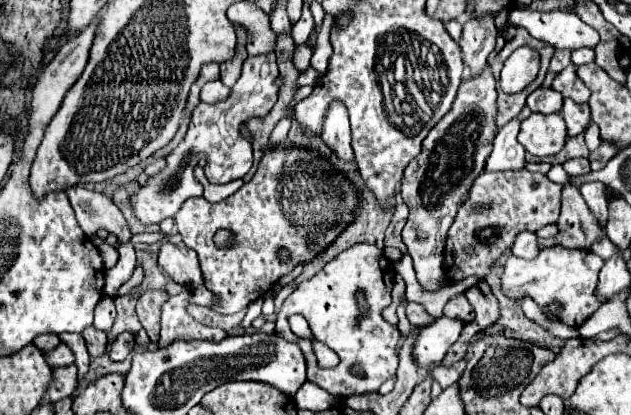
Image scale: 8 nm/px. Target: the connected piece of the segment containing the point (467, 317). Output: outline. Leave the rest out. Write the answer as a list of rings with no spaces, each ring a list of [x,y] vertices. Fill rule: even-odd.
[[[452,298],[446,306],[444,306],[444,316],[450,318],[462,318],[464,322],[470,322],[474,318],[474,310],[468,304],[466,298]]]

